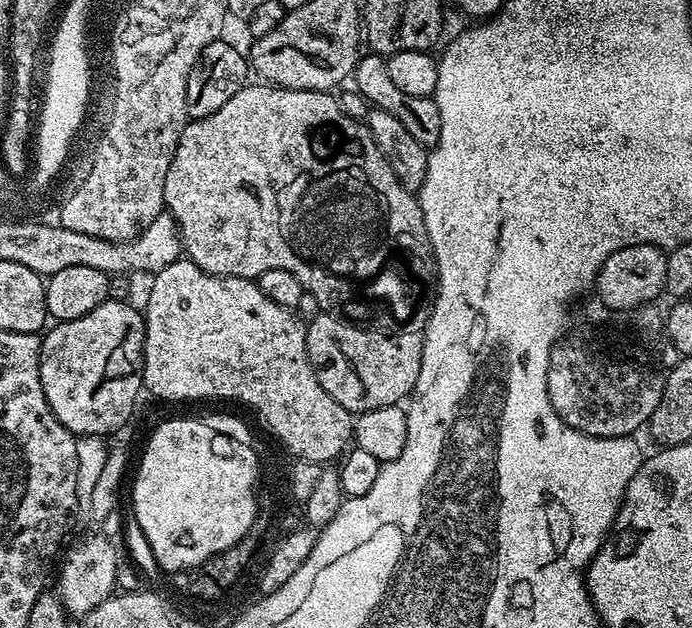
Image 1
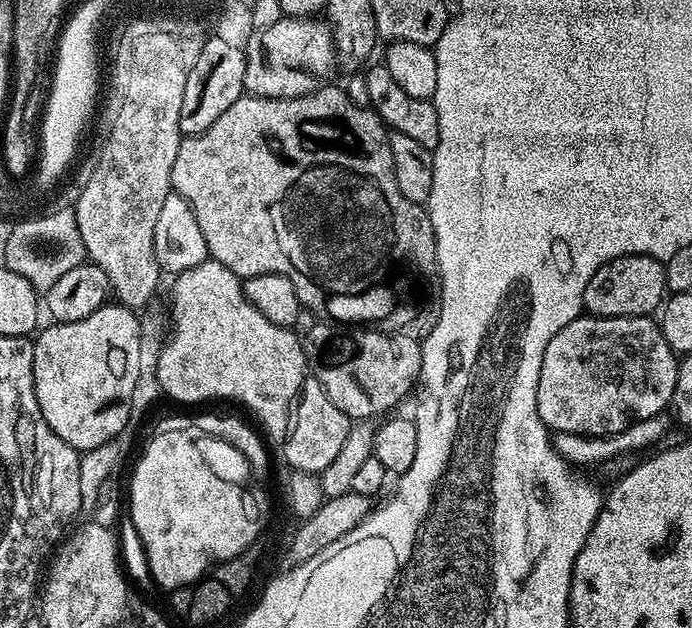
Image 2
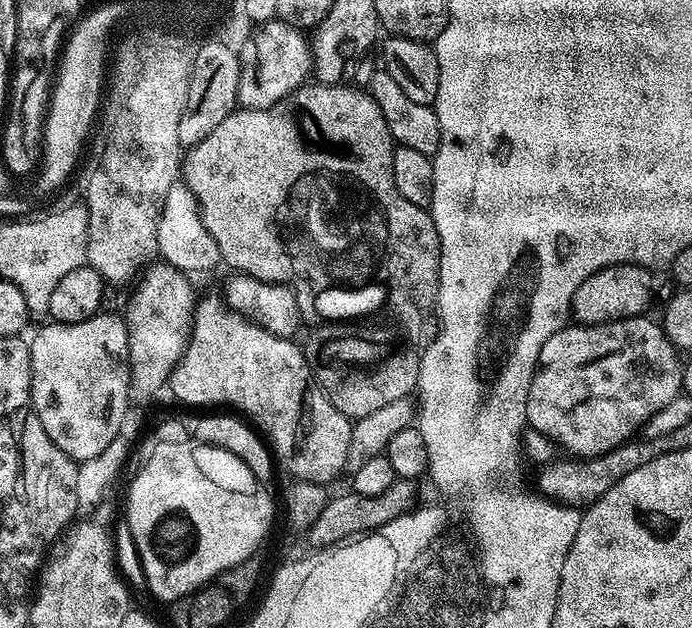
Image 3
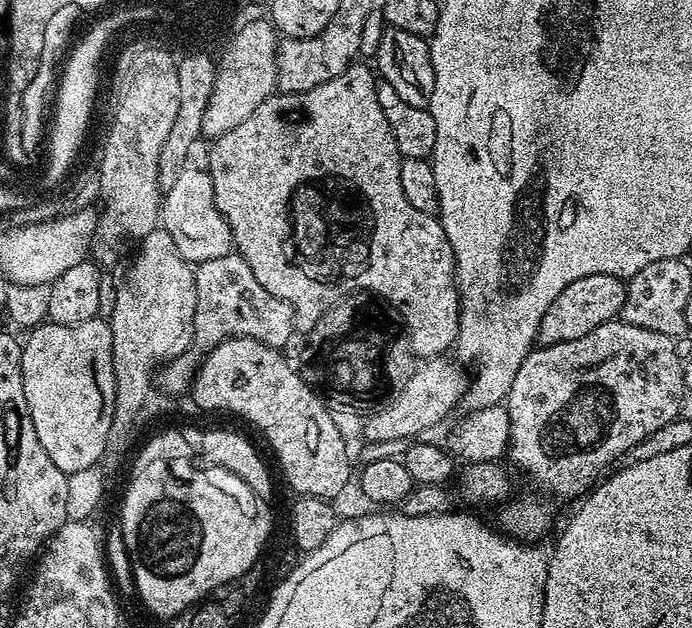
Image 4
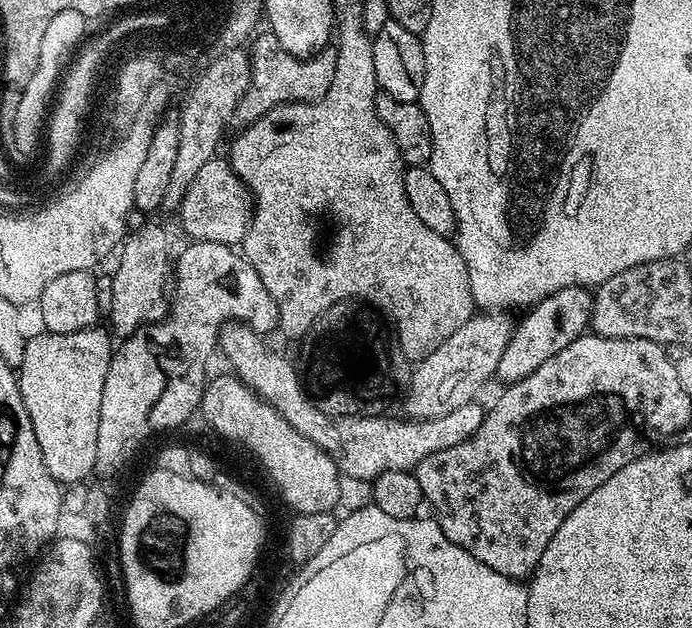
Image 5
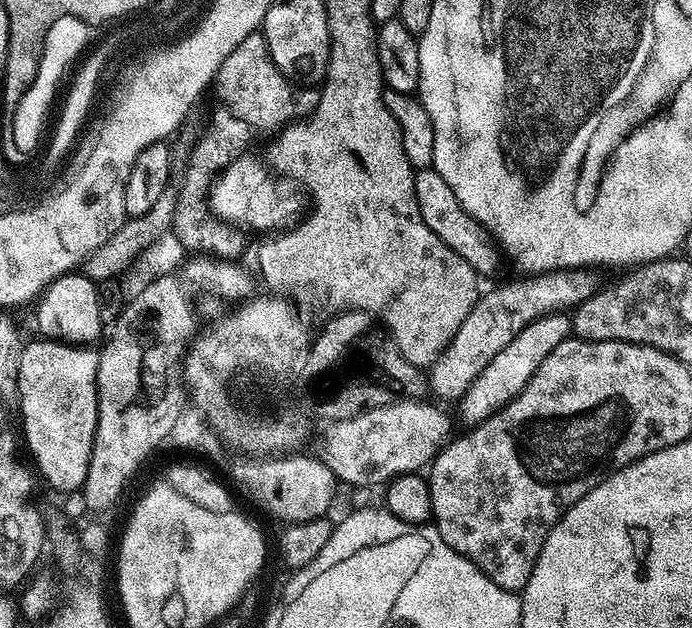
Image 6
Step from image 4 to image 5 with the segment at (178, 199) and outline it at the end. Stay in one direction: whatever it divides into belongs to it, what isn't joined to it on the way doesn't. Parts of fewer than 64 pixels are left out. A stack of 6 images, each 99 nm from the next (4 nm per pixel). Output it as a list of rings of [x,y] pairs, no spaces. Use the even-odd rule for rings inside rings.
[[[214,158],[194,174],[194,182],[186,190],[178,209],[180,224],[184,227],[184,232],[192,240],[205,240],[206,242],[218,242],[219,244],[239,245],[244,239],[245,232],[248,231],[248,222],[252,218],[253,201],[250,199],[248,188],[238,178],[238,174],[233,170],[231,163],[227,159]]]

